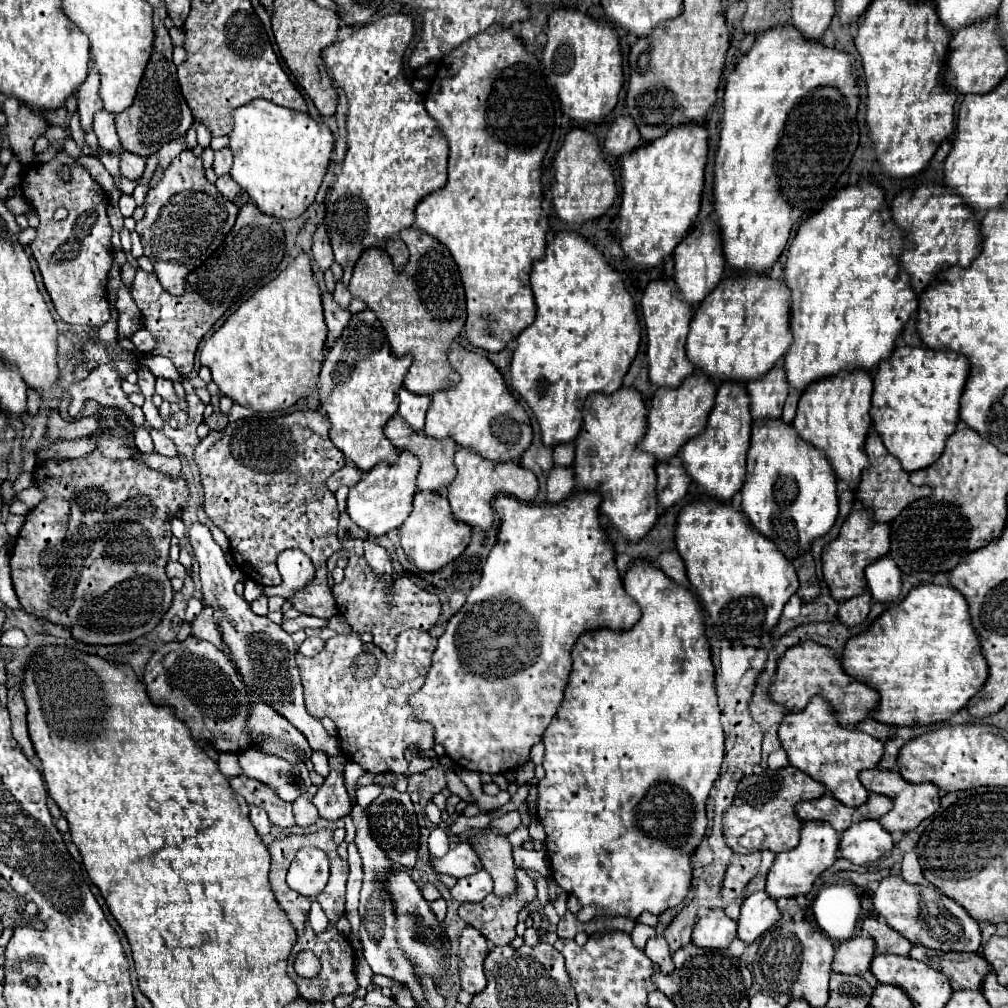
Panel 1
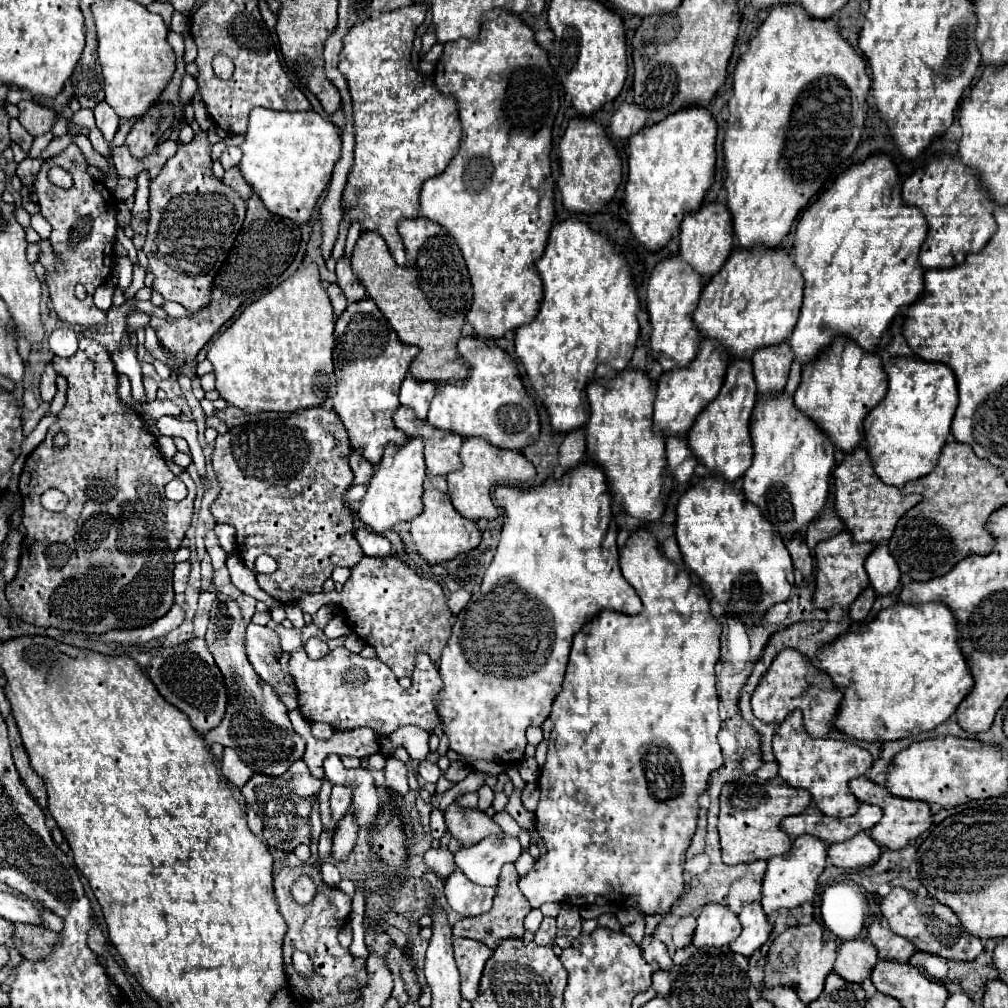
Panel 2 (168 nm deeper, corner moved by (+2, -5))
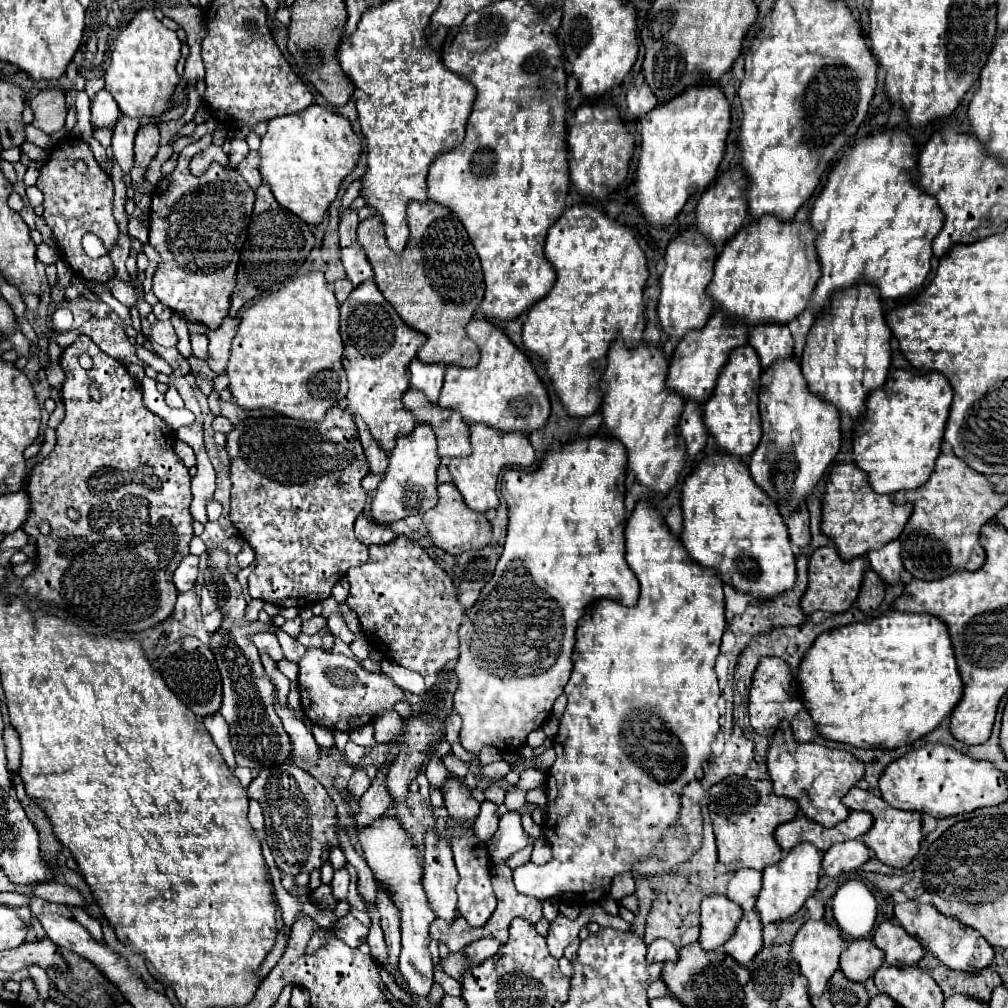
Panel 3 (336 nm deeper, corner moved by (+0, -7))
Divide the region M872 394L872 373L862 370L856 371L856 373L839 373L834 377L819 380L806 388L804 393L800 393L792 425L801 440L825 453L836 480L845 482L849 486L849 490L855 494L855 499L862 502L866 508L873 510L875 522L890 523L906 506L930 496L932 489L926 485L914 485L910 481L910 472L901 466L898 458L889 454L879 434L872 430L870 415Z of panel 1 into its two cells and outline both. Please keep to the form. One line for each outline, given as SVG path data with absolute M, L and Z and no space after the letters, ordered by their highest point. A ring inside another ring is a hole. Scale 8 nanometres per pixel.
M862 370L856 373L839 373L819 380L806 388L804 393L800 393L792 423L801 440L825 453L836 480L845 482L853 494L856 494L859 487L862 471L870 466L865 442L872 430L872 394L872 373Z
M870 431L865 442L865 450L870 466L862 471L855 499L862 502L866 508L873 510L875 522L890 523L906 506L932 494L930 486L914 485L910 481L910 472L901 466L898 458L889 454L877 432Z

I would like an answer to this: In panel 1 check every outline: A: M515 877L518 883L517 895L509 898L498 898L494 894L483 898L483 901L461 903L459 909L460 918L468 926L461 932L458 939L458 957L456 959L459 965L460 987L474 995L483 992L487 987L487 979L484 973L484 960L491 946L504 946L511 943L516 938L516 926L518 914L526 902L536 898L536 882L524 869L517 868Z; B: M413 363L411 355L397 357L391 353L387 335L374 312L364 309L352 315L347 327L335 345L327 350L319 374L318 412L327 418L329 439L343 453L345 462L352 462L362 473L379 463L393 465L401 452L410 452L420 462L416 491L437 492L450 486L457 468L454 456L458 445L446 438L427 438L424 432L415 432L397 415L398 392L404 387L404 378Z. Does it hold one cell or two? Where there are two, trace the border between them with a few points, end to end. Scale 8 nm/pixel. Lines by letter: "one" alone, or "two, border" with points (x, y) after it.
A: two, border (468, 926), (474, 927), (491, 945)
B: two, border (395, 413), (384, 424), (382, 431), (398, 453)

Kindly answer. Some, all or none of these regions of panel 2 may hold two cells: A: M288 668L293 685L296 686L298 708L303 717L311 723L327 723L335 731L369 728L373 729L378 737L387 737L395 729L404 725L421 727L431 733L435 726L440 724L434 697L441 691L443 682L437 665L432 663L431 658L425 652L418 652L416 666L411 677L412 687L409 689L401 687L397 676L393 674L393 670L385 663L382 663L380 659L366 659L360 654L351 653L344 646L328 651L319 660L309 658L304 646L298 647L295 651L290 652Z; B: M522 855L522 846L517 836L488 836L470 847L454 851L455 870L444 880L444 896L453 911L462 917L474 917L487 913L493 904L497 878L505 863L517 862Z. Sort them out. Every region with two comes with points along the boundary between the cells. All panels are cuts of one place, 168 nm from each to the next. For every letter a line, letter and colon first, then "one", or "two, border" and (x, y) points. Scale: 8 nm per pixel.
A: one
B: two, border (456, 868), (474, 882), (481, 885), (491, 885), (495, 888)

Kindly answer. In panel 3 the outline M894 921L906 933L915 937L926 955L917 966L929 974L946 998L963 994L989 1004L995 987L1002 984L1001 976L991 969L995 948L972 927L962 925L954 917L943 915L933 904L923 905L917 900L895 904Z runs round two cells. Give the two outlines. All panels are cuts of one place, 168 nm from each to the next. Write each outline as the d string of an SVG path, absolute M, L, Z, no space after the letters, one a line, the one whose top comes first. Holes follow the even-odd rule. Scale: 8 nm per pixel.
M907 900L895 904L894 908L895 923L903 927L911 937L915 937L925 952L937 957L946 967L954 971L979 972L984 967L991 966L995 948L976 929L962 925L954 917L943 915L933 904L923 905L917 900Z
M929 952L917 966L931 976L946 998L963 994L989 1004L993 989L1002 984L1001 976L991 966L979 972L954 971Z

